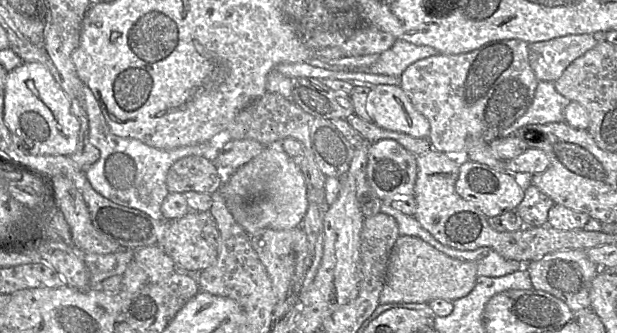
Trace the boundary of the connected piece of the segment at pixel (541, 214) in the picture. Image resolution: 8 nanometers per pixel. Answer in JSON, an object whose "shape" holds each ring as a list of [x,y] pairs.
{"shape":[[[530,183],[525,187],[523,200],[515,212],[525,227],[540,227],[547,225],[548,212],[553,205],[550,197]]]}

